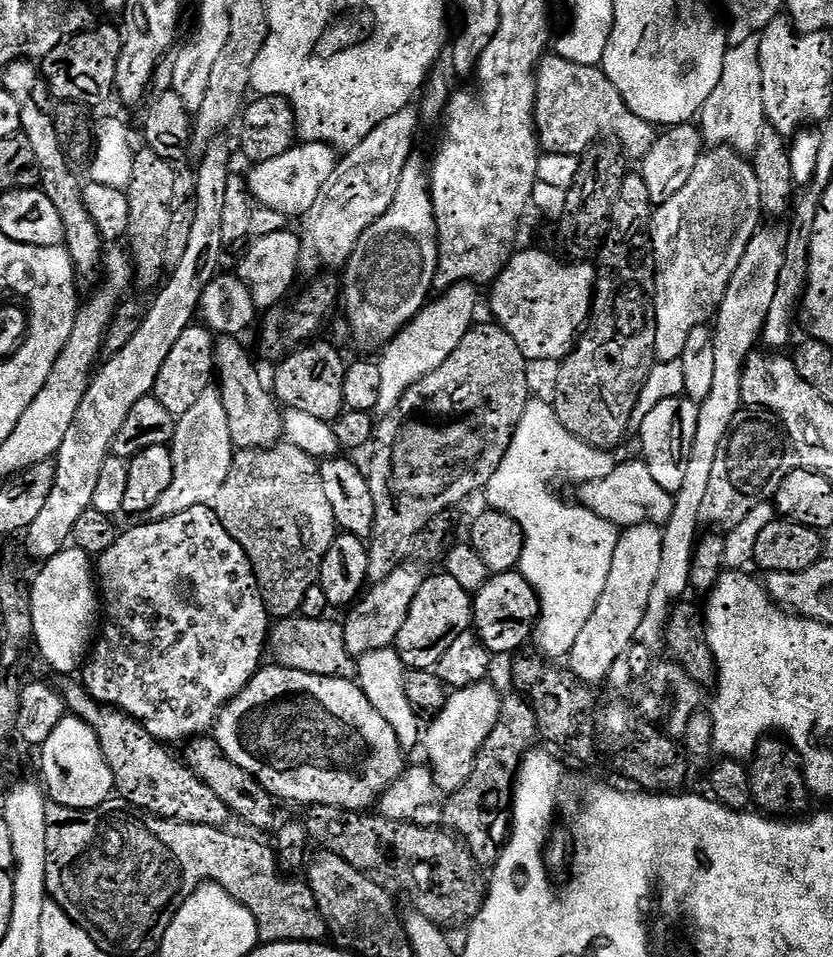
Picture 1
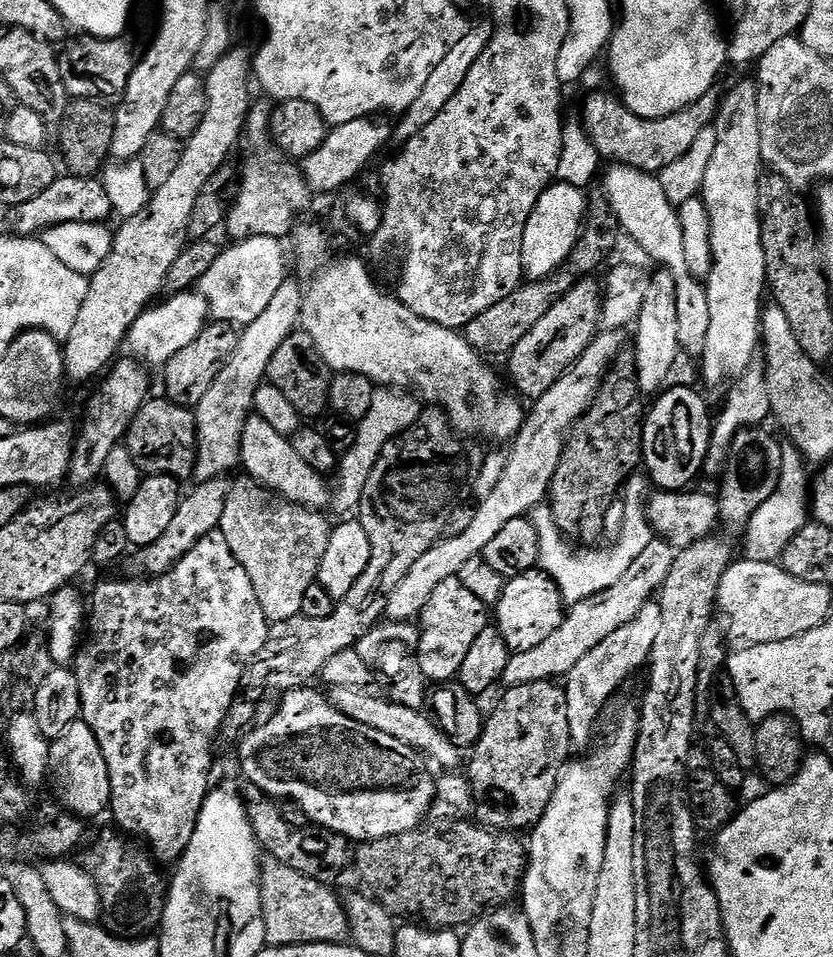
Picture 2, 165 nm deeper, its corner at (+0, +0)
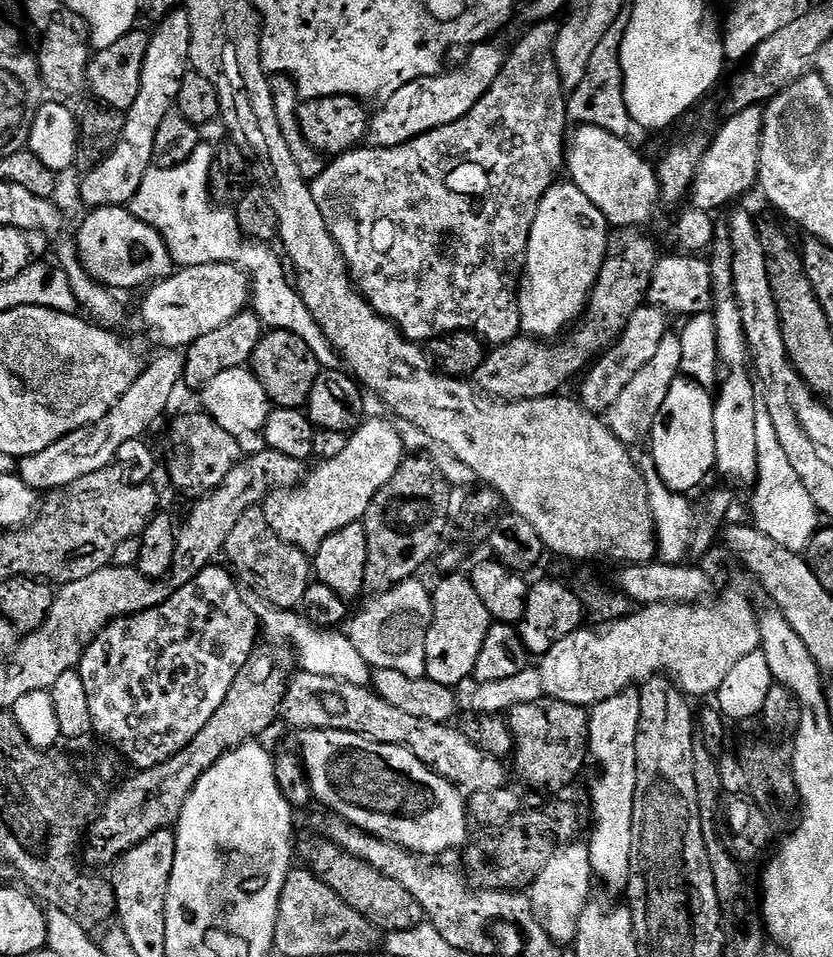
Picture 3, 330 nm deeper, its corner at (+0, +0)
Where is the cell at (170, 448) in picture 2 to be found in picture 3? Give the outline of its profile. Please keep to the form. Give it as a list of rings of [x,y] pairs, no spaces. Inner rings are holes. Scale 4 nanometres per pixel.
[[[200,410],[188,412],[168,428],[168,476],[180,488],[212,492],[242,458],[240,444],[241,441],[222,430],[212,416]]]

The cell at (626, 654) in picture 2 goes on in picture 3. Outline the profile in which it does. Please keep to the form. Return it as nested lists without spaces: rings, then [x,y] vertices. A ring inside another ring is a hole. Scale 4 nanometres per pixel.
[[[636,690],[619,692],[614,698],[606,698],[600,704],[591,705],[588,713],[588,750],[596,759],[601,776],[592,788],[592,812],[596,815],[596,833],[587,841],[593,873],[600,876],[612,888],[627,889],[632,873],[632,843],[634,834],[634,794],[638,786],[638,722],[640,721],[640,693]]]

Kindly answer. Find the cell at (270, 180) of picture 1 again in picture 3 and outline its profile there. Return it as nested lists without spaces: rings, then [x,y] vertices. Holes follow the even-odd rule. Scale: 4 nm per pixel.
[[[481,42],[467,49],[468,57],[464,60],[461,68],[456,68],[453,72],[445,71],[443,74],[434,76],[423,76],[398,90],[387,93],[384,108],[371,113],[368,121],[368,133],[366,135],[366,144],[370,148],[393,148],[402,146],[422,134],[426,134],[435,128],[450,126],[450,122],[458,122],[466,114],[470,114],[472,107],[484,97],[484,91],[492,85],[492,79],[499,72],[500,67],[504,65],[506,55],[505,49],[500,49],[494,42]]]

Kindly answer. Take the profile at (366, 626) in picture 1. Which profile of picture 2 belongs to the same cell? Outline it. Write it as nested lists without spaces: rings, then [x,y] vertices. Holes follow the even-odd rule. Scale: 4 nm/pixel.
[[[616,330],[597,331],[590,346],[582,350],[580,357],[562,374],[562,378],[558,378],[558,382],[554,382],[546,394],[535,397],[533,404],[536,405],[532,412],[530,408],[525,415],[524,425],[511,441],[512,449],[508,452],[508,461],[500,468],[498,482],[483,497],[480,509],[477,507],[473,511],[470,526],[466,526],[462,534],[441,539],[429,552],[422,554],[414,566],[410,566],[410,574],[406,574],[406,578],[402,578],[402,582],[398,582],[398,586],[388,596],[386,616],[389,621],[415,621],[424,611],[426,602],[430,602],[430,594],[434,594],[436,587],[459,577],[463,564],[481,555],[485,546],[498,535],[498,530],[506,526],[506,522],[514,522],[514,518],[519,516],[527,517],[533,508],[545,501],[564,453],[564,441],[568,439],[572,425],[592,405],[592,399],[604,377],[609,375],[610,365],[620,354],[620,336],[621,333]]]

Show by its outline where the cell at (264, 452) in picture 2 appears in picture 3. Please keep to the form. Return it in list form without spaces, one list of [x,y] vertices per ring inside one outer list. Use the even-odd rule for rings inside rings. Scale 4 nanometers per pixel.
[[[368,418],[361,423],[348,437],[346,450],[338,454],[338,458],[319,461],[316,469],[309,471],[304,479],[295,487],[275,487],[271,494],[264,499],[262,511],[266,522],[287,544],[293,544],[303,552],[315,554],[320,549],[320,544],[330,538],[338,530],[351,524],[363,521],[366,510],[370,510],[370,502],[374,502],[374,494],[378,494],[390,478],[400,469],[406,459],[406,449],[400,437],[399,427],[385,418]]]

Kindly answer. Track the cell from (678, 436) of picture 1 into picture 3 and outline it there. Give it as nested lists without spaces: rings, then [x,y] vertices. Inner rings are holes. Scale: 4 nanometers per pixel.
[[[677,378],[670,386],[670,394],[666,394],[666,402],[662,402],[662,410],[658,410],[658,418],[654,418],[654,426],[650,437],[650,455],[654,458],[654,466],[662,478],[664,487],[669,492],[692,494],[692,491],[703,482],[716,467],[716,451],[714,450],[714,396],[709,389],[695,384],[687,378]]]

